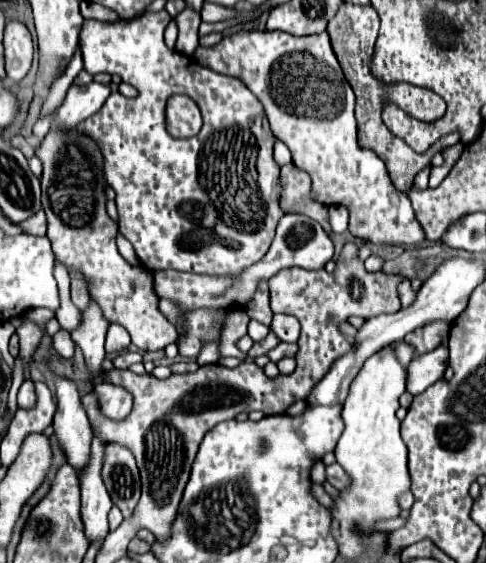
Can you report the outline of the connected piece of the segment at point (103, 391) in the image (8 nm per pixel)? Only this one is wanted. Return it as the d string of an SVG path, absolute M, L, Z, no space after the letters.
M97 383L93 389L99 397L99 405L101 411L111 417L111 419L125 419L131 411L133 405L133 397L127 389L113 385L113 383Z

